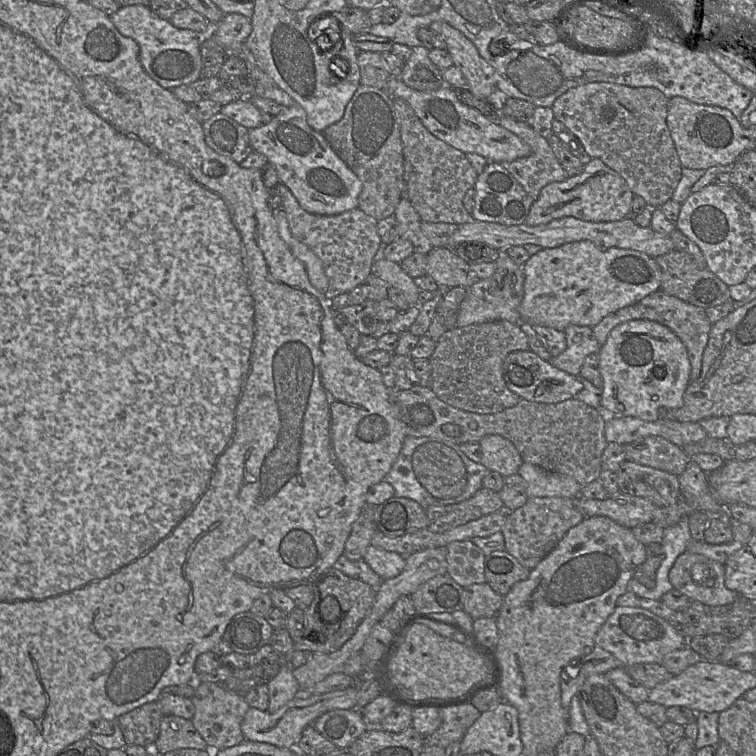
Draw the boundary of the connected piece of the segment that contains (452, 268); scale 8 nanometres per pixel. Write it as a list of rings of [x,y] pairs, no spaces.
[[[446,247],[433,248],[427,254],[427,275],[441,289],[469,288],[479,281],[471,266],[456,255],[454,249]]]

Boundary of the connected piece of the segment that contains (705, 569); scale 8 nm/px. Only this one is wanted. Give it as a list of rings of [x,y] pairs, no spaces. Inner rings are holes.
[[[683,552],[669,571],[675,590],[710,606],[732,603],[739,595],[725,586],[725,564],[704,555]]]

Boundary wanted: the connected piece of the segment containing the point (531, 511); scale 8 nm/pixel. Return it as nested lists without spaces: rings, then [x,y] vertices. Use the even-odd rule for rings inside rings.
[[[534,497],[514,511],[507,511],[501,532],[505,550],[523,566],[532,570],[559,543],[567,531],[584,520],[585,516],[574,506],[573,499],[563,497]]]

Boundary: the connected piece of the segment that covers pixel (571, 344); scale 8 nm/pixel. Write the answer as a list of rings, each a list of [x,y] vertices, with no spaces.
[[[569,325],[564,332],[567,347],[560,355],[552,357],[550,363],[573,376],[580,376],[585,358],[590,354],[598,353],[601,345],[596,340],[591,327]]]

